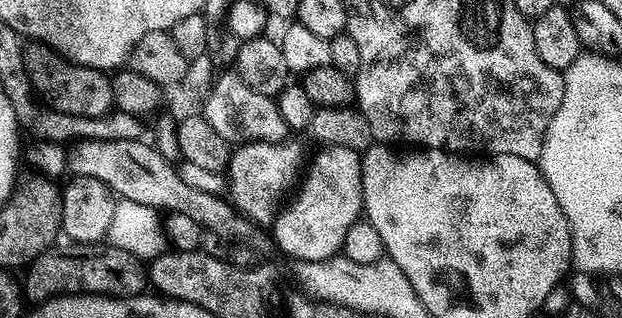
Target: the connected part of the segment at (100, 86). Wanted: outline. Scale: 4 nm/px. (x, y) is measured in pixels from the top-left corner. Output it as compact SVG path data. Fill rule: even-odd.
M42 45L28 46L25 51L25 62L31 86L46 106L54 107L61 113L98 119L115 107L111 81L104 72L72 63L64 55L58 55L53 48Z

